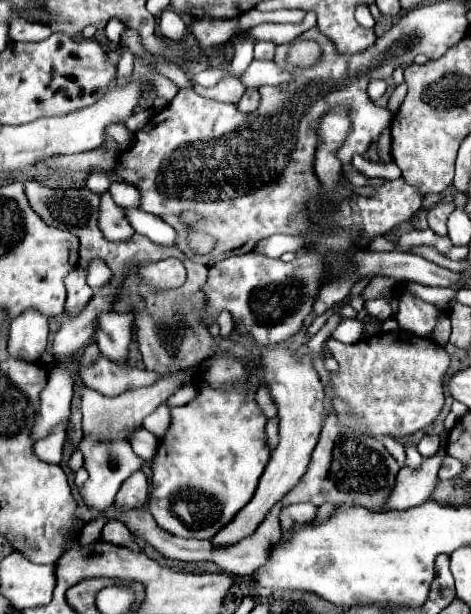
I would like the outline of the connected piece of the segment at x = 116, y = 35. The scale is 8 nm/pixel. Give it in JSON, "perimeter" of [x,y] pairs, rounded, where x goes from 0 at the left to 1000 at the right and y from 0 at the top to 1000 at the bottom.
{"perimeter":[[[234,33],[234,36],[225,39],[225,46],[221,46],[225,62],[229,62],[234,68],[242,68],[242,72],[255,72],[255,55],[259,55],[263,49],[268,49],[268,42],[255,39],[255,33]]]}

